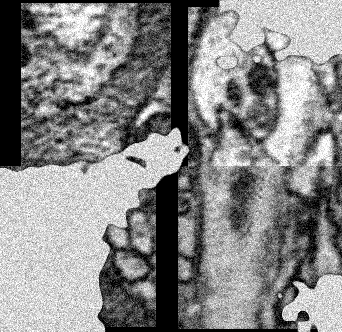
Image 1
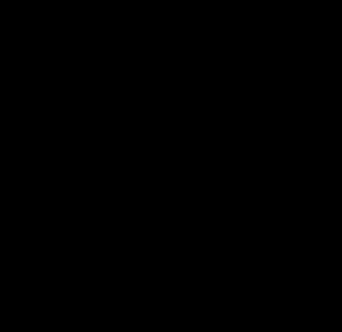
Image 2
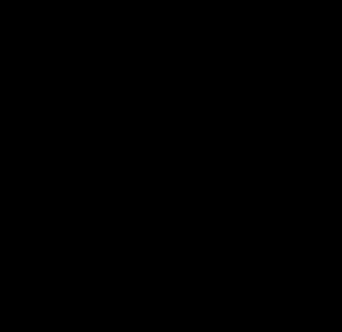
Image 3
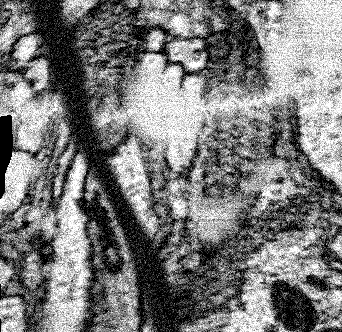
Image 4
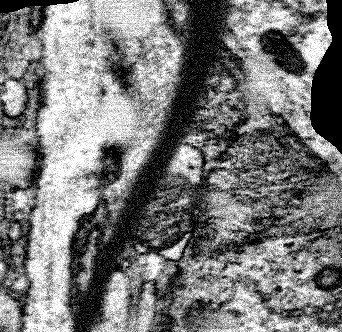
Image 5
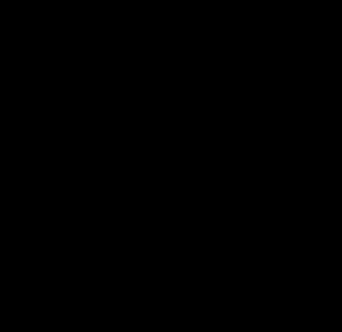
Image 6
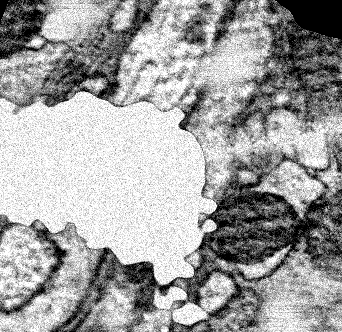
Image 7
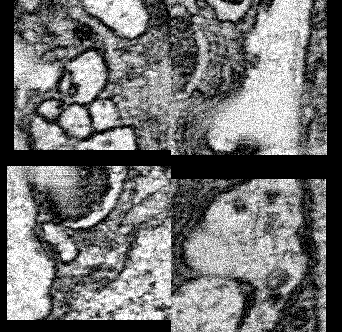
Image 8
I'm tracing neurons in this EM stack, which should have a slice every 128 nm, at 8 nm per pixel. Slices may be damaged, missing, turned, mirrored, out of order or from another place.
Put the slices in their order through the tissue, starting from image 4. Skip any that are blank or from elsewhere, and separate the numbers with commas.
4, 1, 5, 7, 8

